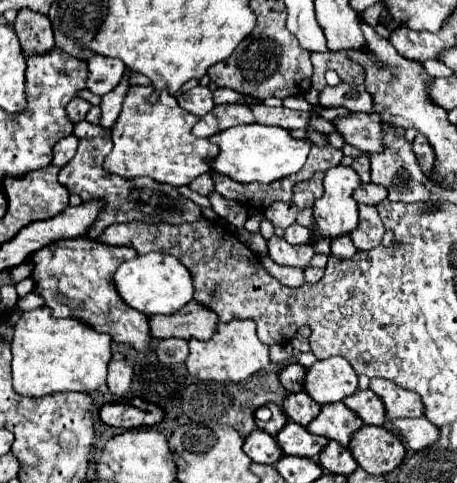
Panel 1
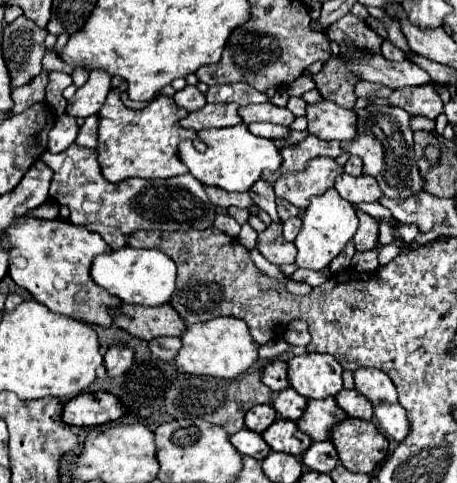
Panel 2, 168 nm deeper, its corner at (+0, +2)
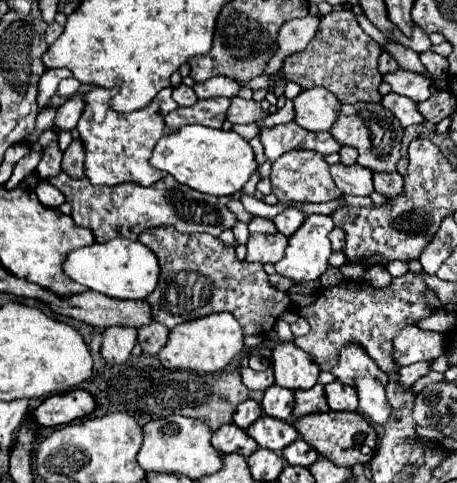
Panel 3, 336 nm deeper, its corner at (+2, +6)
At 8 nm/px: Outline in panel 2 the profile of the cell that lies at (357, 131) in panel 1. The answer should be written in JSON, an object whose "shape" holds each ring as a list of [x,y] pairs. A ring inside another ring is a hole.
{"shape":[[[321,100],[307,106],[309,132],[321,140],[355,140],[357,138],[357,114],[345,110],[329,100]]]}

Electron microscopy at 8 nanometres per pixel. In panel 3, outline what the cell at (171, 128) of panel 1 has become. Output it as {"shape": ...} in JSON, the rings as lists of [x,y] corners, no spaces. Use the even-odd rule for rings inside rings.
{"shape":[[[91,88],[85,92],[85,108],[79,118],[77,130],[85,148],[85,176],[95,186],[115,186],[123,182],[135,182],[141,186],[151,186],[163,178],[163,172],[153,170],[149,164],[153,146],[163,136],[163,118],[177,108],[171,98],[171,88],[163,88],[147,108],[119,114],[109,108],[109,90]]]}

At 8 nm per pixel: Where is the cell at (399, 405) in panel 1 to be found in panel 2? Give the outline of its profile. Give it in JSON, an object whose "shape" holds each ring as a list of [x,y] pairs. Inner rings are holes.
{"shape":[[[359,368],[355,372],[355,388],[367,396],[373,404],[379,402],[397,402],[397,390],[395,384],[391,382],[391,378],[377,370],[377,368]]]}

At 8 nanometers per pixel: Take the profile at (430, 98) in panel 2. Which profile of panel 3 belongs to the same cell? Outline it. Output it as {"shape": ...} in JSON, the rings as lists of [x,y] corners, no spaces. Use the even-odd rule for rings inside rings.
{"shape":[[[387,94],[383,100],[381,100],[381,106],[387,108],[389,112],[395,114],[395,118],[403,124],[403,128],[411,126],[411,124],[421,124],[423,122],[423,116],[417,112],[417,104],[413,100],[407,100],[405,96],[399,96],[399,94]]]}

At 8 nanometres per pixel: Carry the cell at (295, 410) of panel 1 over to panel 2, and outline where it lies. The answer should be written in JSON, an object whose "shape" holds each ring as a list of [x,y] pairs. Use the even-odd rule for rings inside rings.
{"shape":[[[287,388],[287,390],[283,390],[283,392],[275,398],[275,402],[273,402],[271,406],[277,410],[277,414],[279,414],[281,418],[299,420],[301,414],[303,414],[305,408],[307,408],[307,398],[303,398],[303,396],[301,396],[299,392],[295,392],[293,388]]]}

